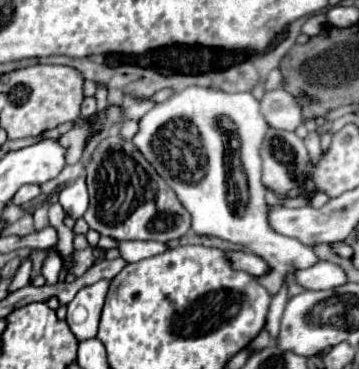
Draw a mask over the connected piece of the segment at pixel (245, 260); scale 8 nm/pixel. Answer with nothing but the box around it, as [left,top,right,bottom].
[225,250,269,276]

